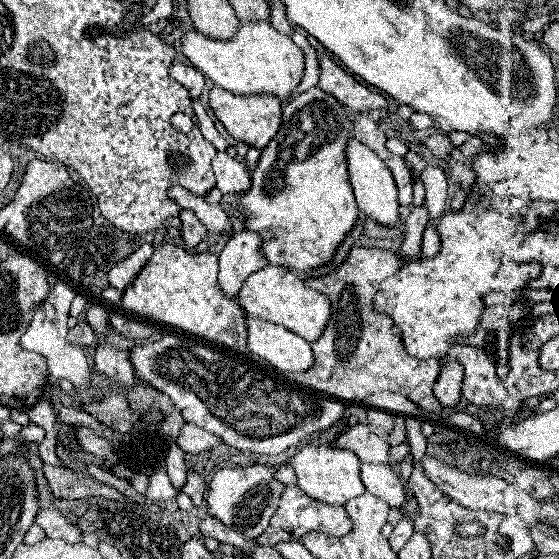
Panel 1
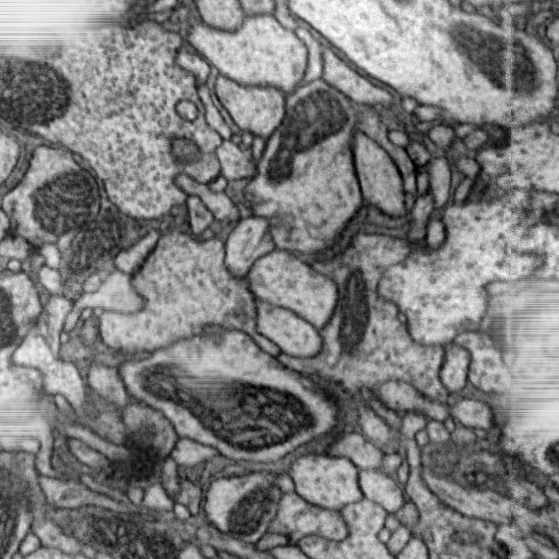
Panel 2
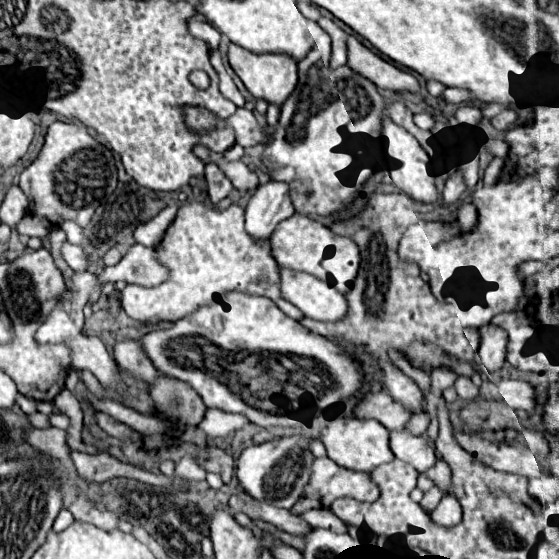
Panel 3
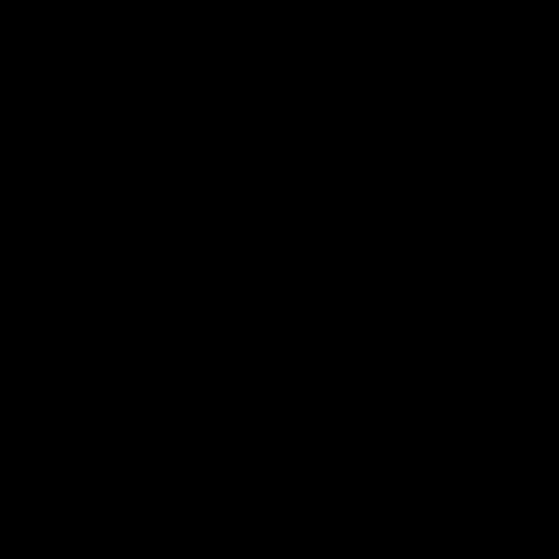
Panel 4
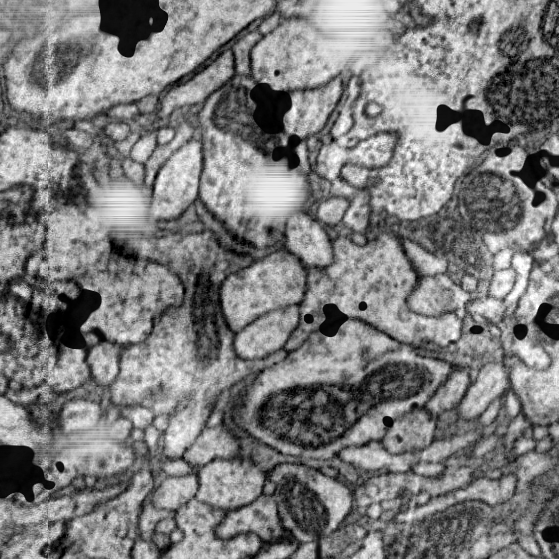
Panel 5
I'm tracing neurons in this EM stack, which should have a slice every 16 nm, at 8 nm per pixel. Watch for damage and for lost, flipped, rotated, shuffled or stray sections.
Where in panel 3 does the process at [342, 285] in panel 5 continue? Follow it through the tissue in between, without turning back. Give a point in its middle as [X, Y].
[207, 256]

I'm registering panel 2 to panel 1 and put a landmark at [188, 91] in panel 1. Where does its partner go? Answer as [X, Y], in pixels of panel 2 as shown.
[193, 79]

